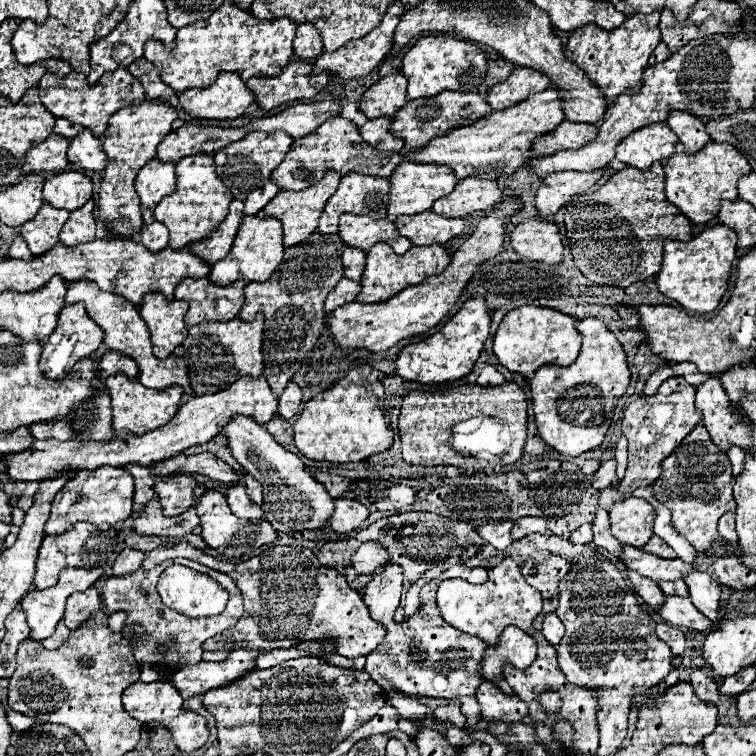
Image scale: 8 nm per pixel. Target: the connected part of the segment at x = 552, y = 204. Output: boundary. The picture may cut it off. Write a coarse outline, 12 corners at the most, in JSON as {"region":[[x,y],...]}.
{"region":[[604,171],[548,175],[536,191],[536,209],[552,219],[578,193],[586,193]]}

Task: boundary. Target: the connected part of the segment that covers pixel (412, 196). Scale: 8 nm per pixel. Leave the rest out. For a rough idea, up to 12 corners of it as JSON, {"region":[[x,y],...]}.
{"region":[[402,163],[388,177],[388,215],[414,215],[456,185],[446,165]]}

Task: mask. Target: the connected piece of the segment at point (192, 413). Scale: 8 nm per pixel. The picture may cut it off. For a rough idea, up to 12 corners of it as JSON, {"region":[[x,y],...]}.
{"region":[[264,375],[190,397],[166,425],[110,441],[34,441],[6,455],[16,481],[156,463],[202,445],[232,415],[260,425]]}

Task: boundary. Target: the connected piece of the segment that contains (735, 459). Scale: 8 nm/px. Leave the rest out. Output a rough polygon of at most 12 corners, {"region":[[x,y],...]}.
{"region":[[736,445],[728,449],[732,473],[744,467],[744,451]]}

